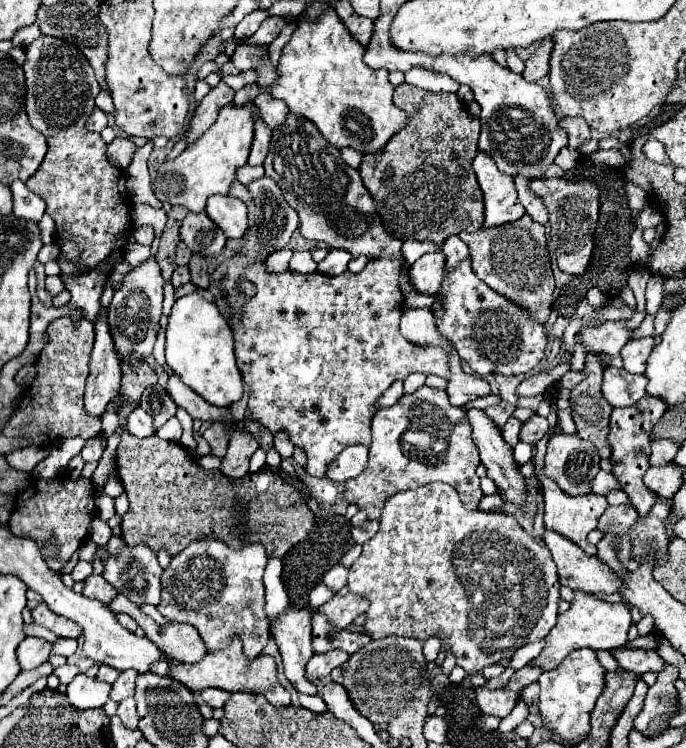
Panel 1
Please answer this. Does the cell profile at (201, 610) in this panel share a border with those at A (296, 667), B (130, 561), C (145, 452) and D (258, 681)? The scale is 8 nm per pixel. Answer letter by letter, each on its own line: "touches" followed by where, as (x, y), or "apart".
A: touches (269, 630)
B: touches (161, 588)
C: touches (226, 545)
D: touches (242, 648)

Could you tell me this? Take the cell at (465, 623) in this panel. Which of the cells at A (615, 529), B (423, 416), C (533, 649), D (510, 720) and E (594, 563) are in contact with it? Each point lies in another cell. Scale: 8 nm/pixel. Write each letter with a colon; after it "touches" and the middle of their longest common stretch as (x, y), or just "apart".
A: apart
B: touches (425, 485)
C: touches (523, 645)
D: apart
E: touches (552, 559)

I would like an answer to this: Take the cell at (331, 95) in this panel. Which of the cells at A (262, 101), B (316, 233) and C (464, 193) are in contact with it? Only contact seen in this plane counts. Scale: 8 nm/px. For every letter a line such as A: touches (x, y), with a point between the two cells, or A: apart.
A: touches (278, 99)
B: touches (317, 130)
C: touches (397, 131)

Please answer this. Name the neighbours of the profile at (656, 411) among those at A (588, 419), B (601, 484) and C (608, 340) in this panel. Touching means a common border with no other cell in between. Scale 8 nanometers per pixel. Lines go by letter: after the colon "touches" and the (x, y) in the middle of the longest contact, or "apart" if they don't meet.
A: touches (608, 434)
B: touches (617, 478)
C: apart

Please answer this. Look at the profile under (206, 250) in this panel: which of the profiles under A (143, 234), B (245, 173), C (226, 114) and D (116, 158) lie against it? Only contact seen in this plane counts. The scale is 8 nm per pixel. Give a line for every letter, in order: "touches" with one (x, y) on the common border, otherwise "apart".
A: apart
B: apart
C: touches (196, 212)
D: apart

